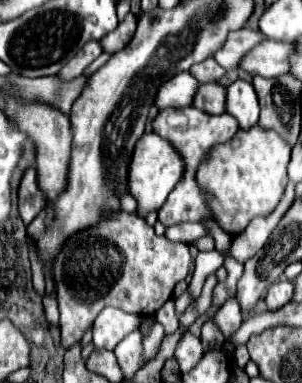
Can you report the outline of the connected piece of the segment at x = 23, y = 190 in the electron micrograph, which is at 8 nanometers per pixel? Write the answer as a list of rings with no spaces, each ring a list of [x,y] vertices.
[[[29,168],[19,186],[19,214],[25,224],[29,224],[45,208],[45,194],[37,186],[37,172]]]

